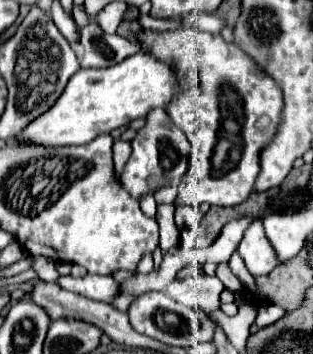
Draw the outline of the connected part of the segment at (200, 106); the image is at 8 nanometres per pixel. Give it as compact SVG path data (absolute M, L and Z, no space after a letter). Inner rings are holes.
M183 26L165 32L139 30L137 40L149 54L153 54L153 58L169 62L179 80L181 90L169 104L167 114L175 122L175 126L187 134L193 146L193 170L189 170L185 178L189 192L185 192L179 202L193 206L199 206L203 202L211 206L241 204L253 192L253 182L259 174L259 152L271 142L281 122L283 98L279 86L241 48L225 42L219 34ZM193 74L197 76L197 82L193 82ZM227 118L235 120L241 126L241 146L237 148L237 156L229 154L229 158L225 158L221 164L223 168L217 170L213 166L213 154L215 146L221 140L221 134L225 134L223 122Z

